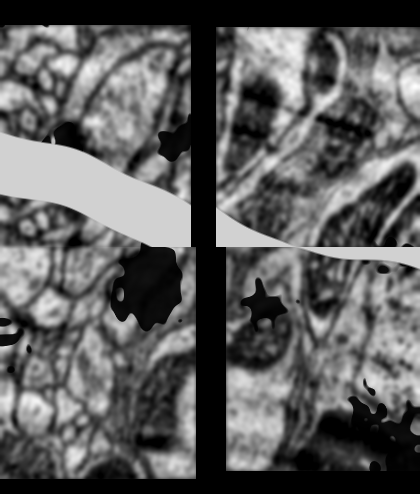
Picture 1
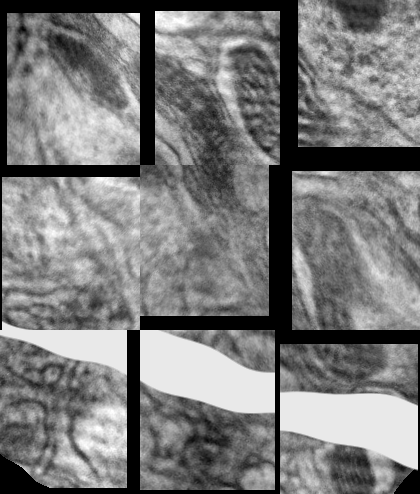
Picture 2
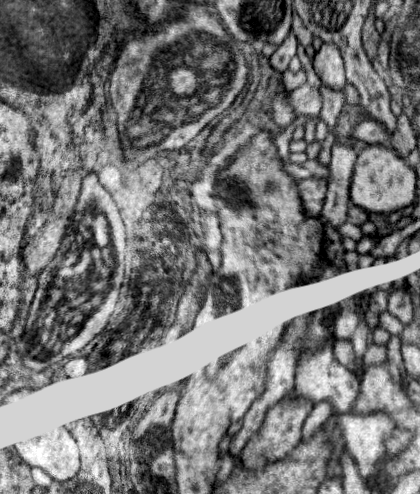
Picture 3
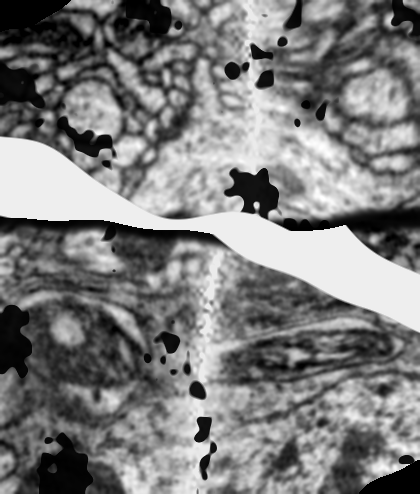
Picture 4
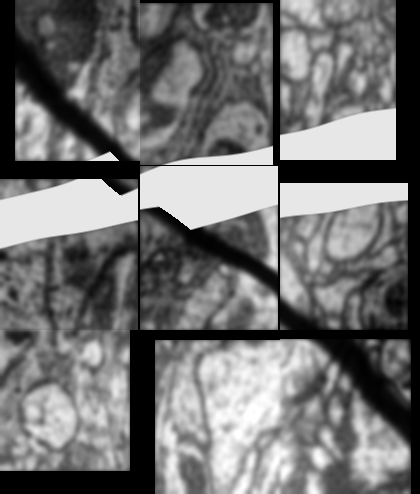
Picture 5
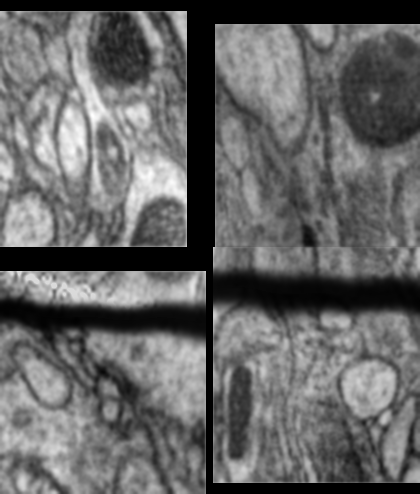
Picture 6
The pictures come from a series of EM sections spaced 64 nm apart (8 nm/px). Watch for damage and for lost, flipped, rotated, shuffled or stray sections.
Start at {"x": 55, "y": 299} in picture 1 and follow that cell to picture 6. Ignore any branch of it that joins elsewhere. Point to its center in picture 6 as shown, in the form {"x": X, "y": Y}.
{"x": 2, "y": 162}

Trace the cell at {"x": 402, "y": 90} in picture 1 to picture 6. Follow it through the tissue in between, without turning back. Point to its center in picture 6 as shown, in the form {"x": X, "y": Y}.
{"x": 367, "y": 387}

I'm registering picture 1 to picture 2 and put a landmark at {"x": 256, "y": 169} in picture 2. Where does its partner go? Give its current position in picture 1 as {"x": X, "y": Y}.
{"x": 284, "y": 283}

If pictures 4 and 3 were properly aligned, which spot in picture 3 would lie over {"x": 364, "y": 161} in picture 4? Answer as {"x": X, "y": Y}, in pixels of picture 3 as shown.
{"x": 227, "y": 434}

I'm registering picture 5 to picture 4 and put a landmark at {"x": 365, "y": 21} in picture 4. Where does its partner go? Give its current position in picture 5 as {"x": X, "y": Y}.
{"x": 359, "y": 442}

